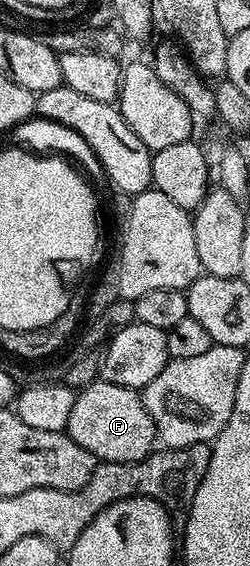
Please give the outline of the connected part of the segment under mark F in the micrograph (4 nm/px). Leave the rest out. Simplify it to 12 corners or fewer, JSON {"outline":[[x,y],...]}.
{"outline":[[96,380],[66,434],[99,462],[156,449],[140,391]]}

